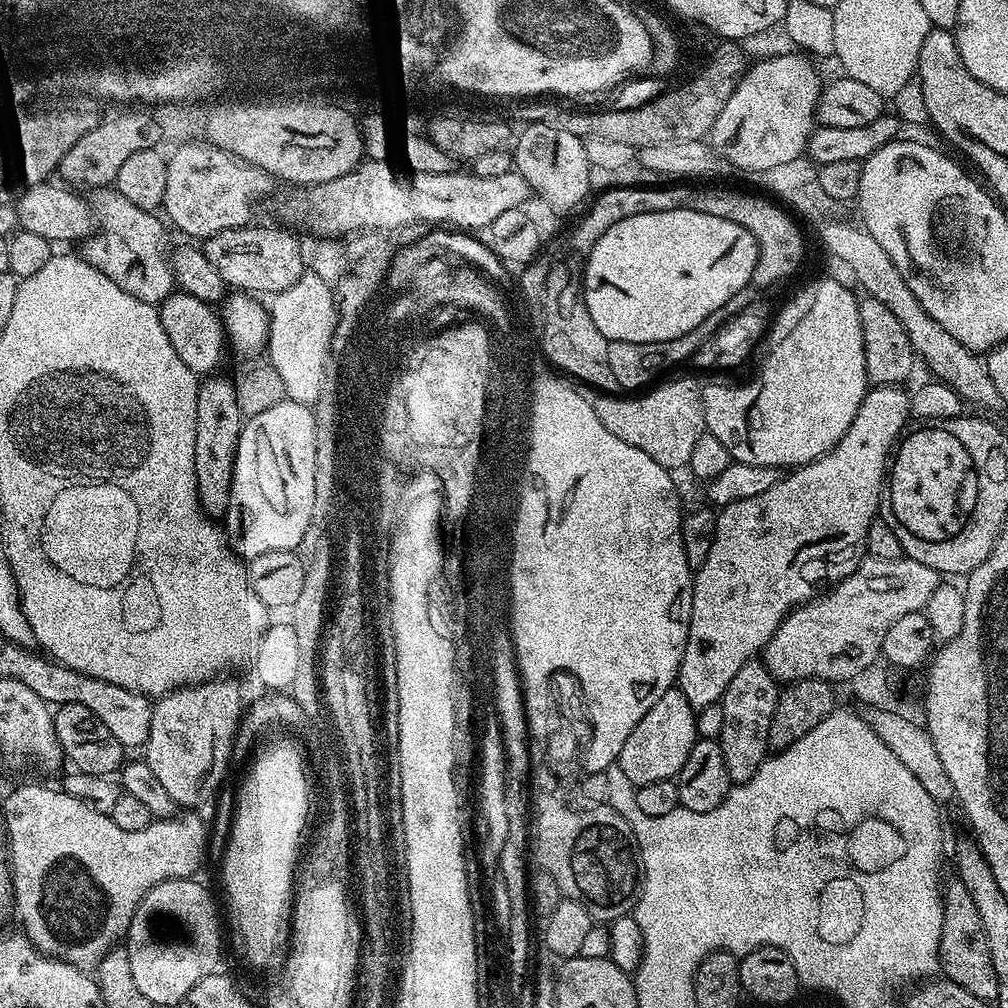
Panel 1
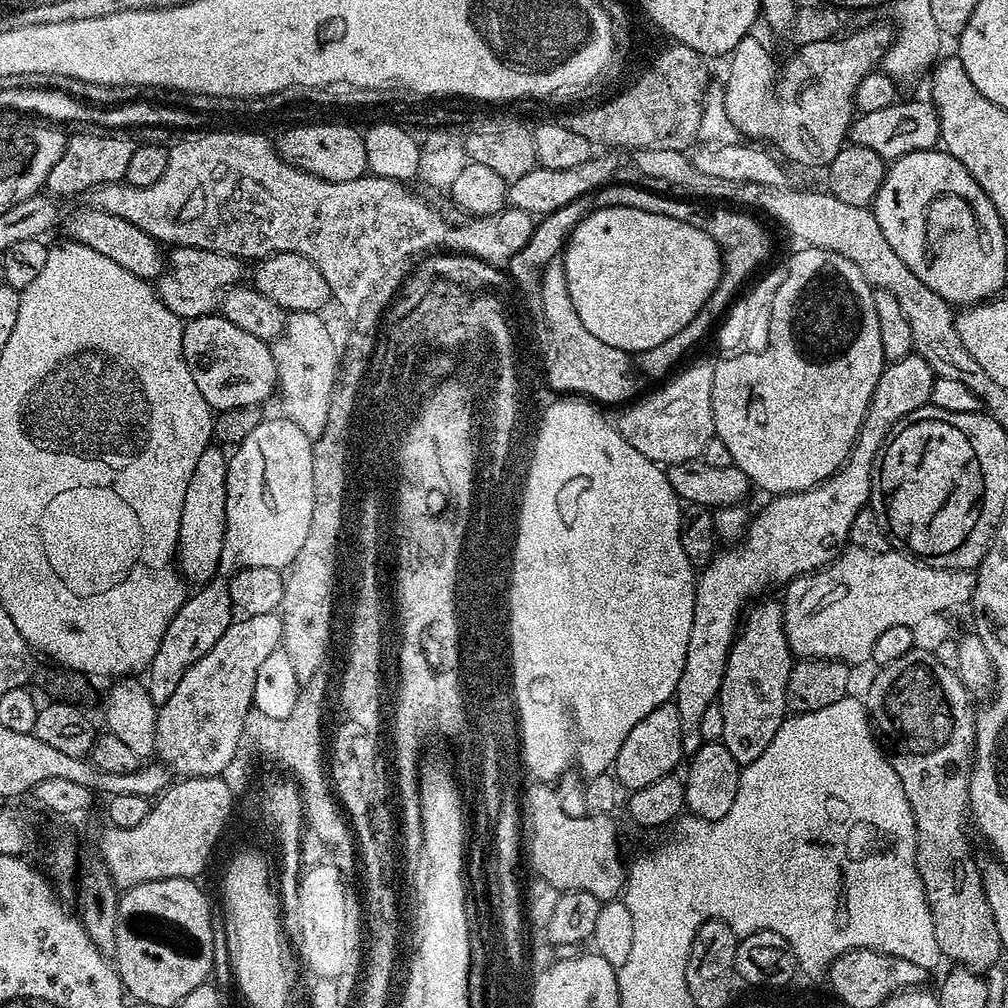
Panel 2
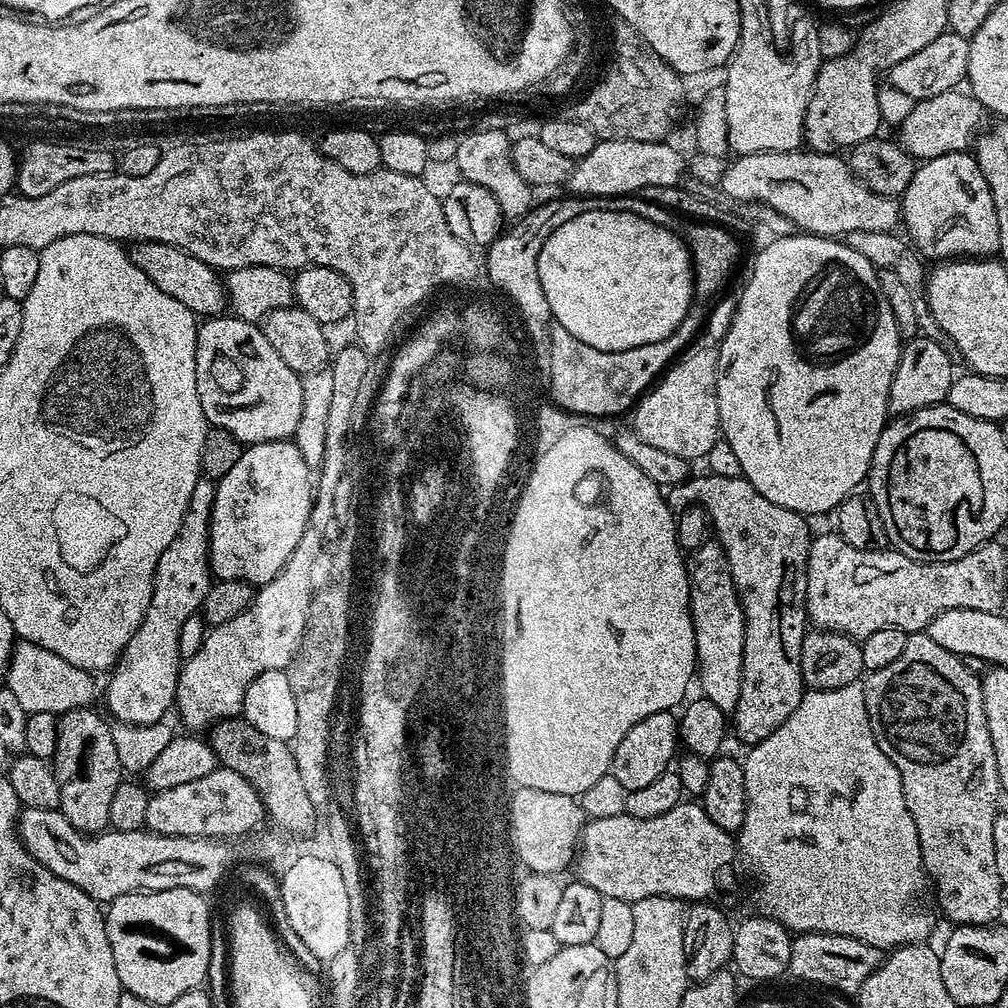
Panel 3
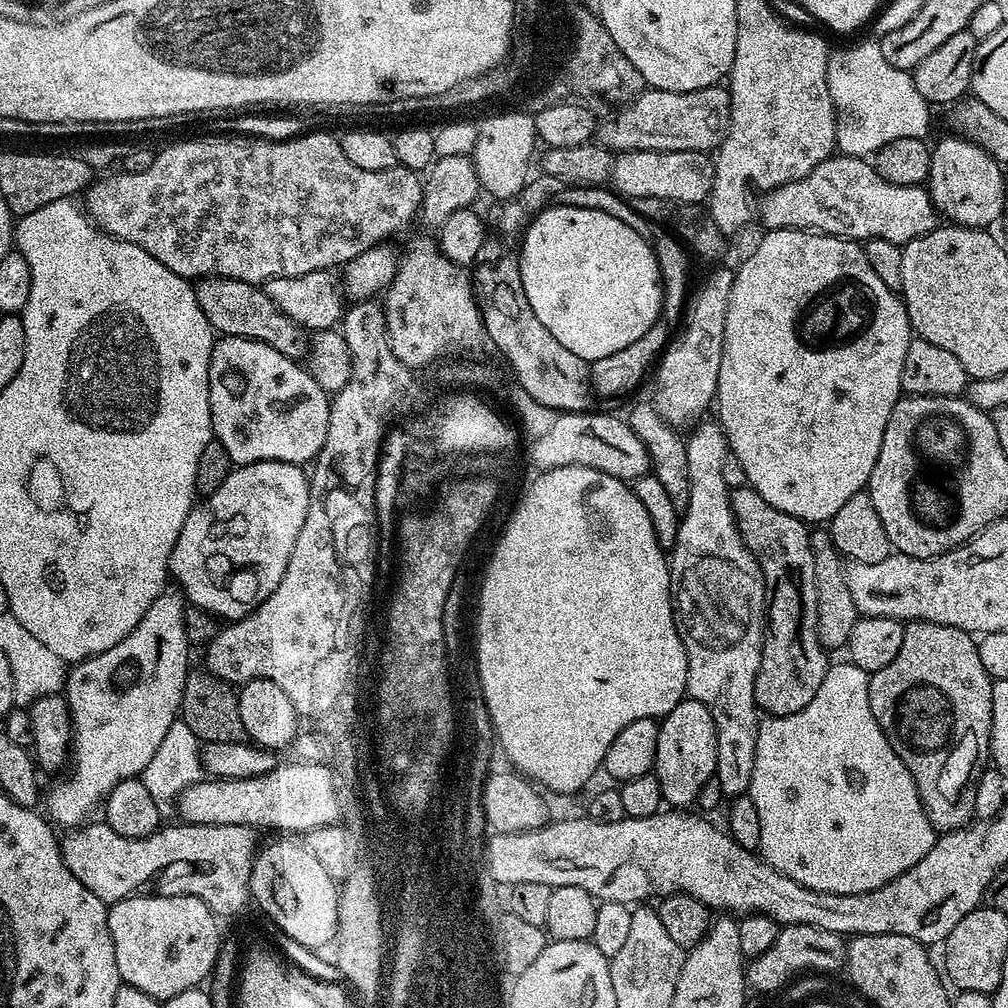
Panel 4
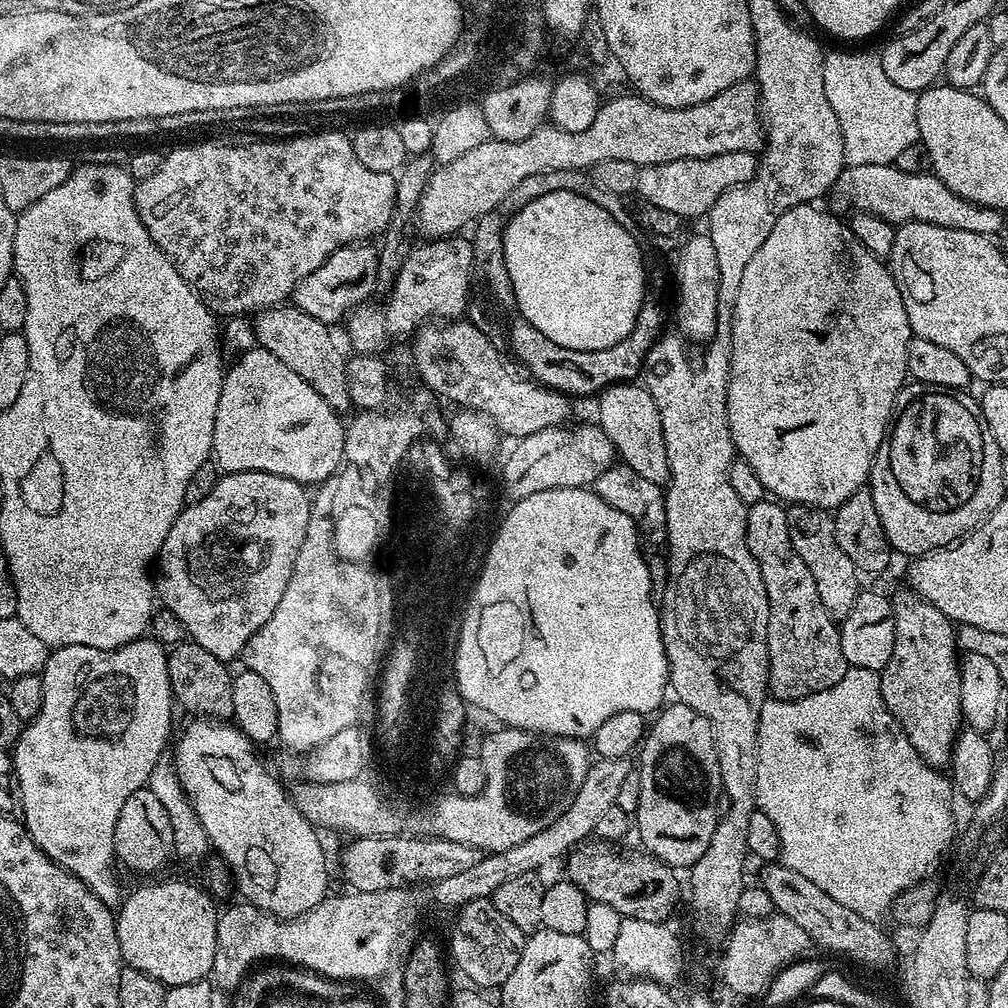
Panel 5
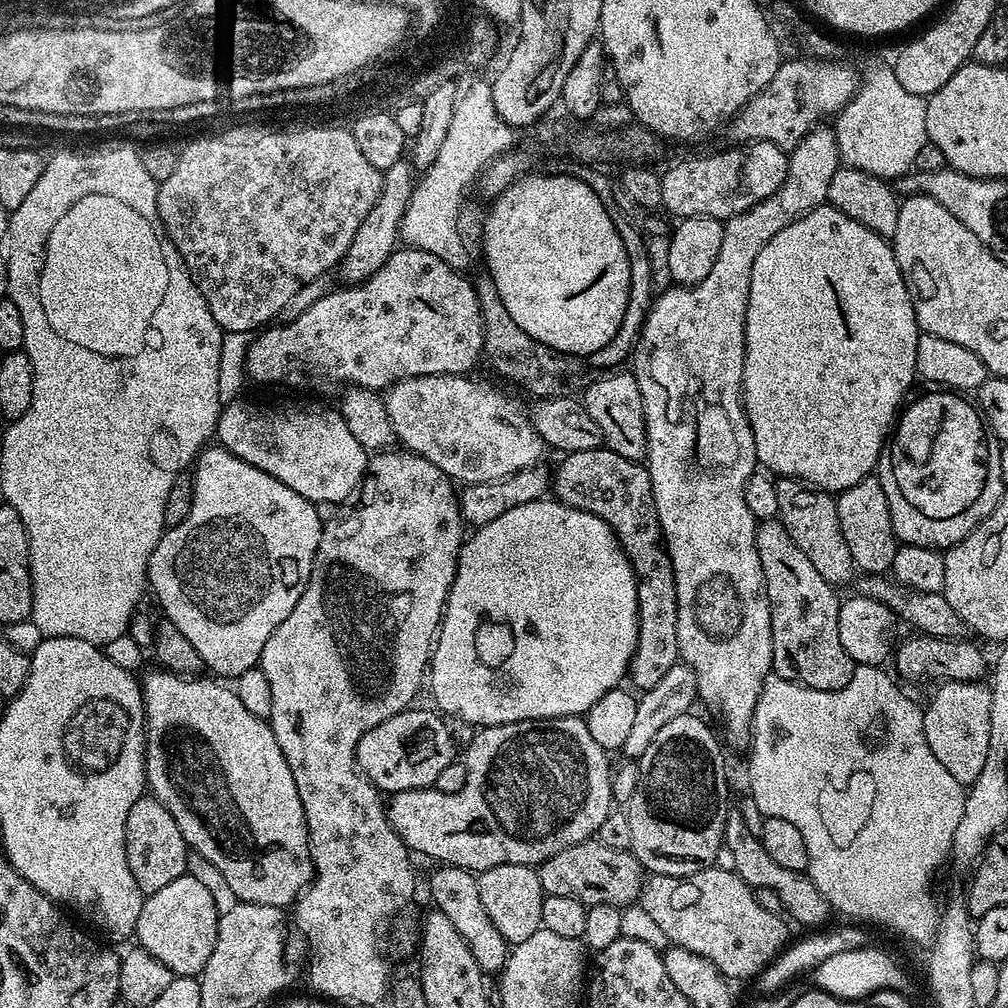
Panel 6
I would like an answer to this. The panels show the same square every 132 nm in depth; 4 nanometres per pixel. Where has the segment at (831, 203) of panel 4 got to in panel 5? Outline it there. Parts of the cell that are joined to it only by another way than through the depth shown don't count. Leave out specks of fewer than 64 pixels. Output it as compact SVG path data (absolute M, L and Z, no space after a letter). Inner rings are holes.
M895 164L845 167L832 186L831 200L831 207L840 214L869 212L897 226L917 220L954 230L970 230L970 234L991 237L1003 230L1006 220L1005 213L978 206L974 202L966 202L966 198L958 198L958 194L954 194L954 190L950 190L950 186L946 186L946 182L942 182L938 177L928 172L906 174L898 170Z

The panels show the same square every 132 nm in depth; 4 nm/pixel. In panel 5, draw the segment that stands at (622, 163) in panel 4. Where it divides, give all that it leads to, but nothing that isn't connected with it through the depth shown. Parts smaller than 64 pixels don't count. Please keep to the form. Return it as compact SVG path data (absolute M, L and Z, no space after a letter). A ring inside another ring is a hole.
M735 152L710 158L678 158L678 162L662 162L640 168L635 195L645 204L652 204L672 215L707 217L709 210L726 194L726 190L750 182L756 176L757 153Z

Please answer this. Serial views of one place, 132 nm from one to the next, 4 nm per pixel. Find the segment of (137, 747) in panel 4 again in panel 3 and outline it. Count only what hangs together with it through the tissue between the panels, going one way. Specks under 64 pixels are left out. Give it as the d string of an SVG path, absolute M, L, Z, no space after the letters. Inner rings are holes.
M202 478L194 486L194 494L190 494L188 512L182 518L179 534L162 550L162 558L158 558L156 572L152 576L152 597L150 606L130 642L126 642L124 653L111 669L108 680L108 708L116 715L121 724L159 724L165 719L168 707L176 704L176 687L182 667L180 656L180 635L192 615L199 613L204 607L206 594L214 583L212 563L208 560L208 531L212 521L212 507L216 497L216 484Z

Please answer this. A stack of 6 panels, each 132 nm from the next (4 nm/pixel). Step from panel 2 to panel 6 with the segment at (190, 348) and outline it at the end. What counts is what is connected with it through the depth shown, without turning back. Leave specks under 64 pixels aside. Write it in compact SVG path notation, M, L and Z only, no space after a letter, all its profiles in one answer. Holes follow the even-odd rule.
M237 398L233 404L223 405L214 433L219 447L242 458L242 462L250 462L250 466L278 478L290 486L290 490L315 505L322 502L339 505L340 500L346 499L352 491L355 493L361 487L370 456L358 438L350 434L350 426L346 426L335 407L319 408L316 404L308 404L305 408L263 408L260 404L251 404L244 399Z

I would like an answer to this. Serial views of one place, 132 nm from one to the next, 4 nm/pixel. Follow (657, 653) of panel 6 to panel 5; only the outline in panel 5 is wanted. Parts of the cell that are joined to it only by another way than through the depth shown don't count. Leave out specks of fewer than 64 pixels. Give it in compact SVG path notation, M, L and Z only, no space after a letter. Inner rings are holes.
M620 462L610 470L606 470L606 474L597 478L594 491L603 500L610 502L610 506L614 506L614 510L622 510L622 514L626 514L626 518L630 518L636 523L636 530L642 537L642 551L648 561L652 591L656 594L663 593L668 582L668 558L666 555L668 527L664 509L664 492L661 485L650 482L639 474L634 474L634 470L630 470Z

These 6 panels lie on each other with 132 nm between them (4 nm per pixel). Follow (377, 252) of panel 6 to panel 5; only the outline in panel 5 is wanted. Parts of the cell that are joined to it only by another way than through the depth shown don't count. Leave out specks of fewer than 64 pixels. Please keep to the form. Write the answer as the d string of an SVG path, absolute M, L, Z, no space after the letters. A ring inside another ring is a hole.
M368 242L347 244L344 248L334 250L314 274L306 274L302 282L292 292L291 303L298 310L310 314L310 318L318 318L318 322L329 326L343 321L353 310L369 299L368 295L376 292L379 258L377 249Z

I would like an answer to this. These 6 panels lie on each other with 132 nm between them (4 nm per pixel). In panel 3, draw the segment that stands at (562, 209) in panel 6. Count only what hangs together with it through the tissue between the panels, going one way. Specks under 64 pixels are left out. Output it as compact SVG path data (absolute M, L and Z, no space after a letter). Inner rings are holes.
M591 210L589 213L579 214L576 218L570 218L570 222L558 226L558 230L554 230L550 238L546 238L538 254L538 282L542 282L542 294L546 296L553 321L565 327L574 338L578 338L578 342L603 352L625 352L631 348L646 346L650 342L658 342L674 334L684 324L688 307L694 302L694 273L692 253L688 251L687 243L677 233L676 237L670 229L664 227L663 223L655 224L638 214L618 210Z

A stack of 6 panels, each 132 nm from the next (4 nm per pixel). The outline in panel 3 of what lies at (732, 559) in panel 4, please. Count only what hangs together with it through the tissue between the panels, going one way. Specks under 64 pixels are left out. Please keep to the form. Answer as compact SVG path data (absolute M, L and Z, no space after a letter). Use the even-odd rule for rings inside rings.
M705 542L687 557L688 605L696 639L696 671L703 699L714 702L718 710L730 714L736 708L742 686L742 646L744 611L719 544Z

